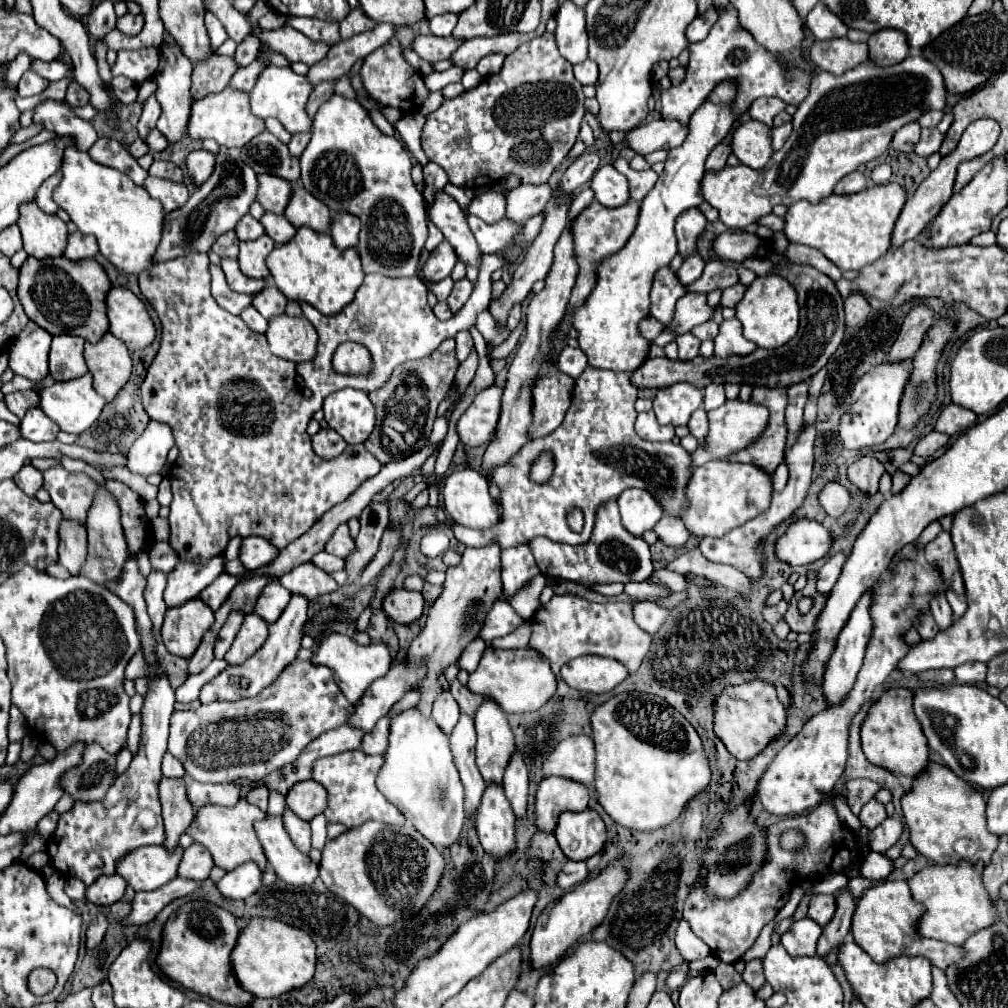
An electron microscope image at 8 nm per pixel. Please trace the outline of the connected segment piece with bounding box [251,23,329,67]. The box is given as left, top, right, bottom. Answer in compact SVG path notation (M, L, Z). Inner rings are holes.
M251 23L251 27L253 27L253 33L261 41L265 41L273 51L285 55L289 63L303 61L311 67L319 63L327 55L327 49L329 49L327 43L311 43L311 39L307 39L303 33L287 25L273 29L273 31L267 31L267 29L263 31L259 23Z

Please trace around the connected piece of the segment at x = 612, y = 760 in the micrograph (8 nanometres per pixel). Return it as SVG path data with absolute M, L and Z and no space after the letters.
M641 691L613 695L591 713L591 731L597 751L595 757L597 801L601 803L605 813L623 827L651 831L669 825L673 819L679 817L683 807L711 781L709 761L697 731L675 707L671 707L665 699L657 695Z

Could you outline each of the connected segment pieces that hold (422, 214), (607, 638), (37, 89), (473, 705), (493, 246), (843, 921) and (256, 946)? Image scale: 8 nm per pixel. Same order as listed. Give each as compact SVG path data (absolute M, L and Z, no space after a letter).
M333 93L327 103L319 107L313 119L313 137L301 159L303 187L323 201L331 211L349 211L361 219L359 255L365 273L381 273L387 277L413 277L419 265L419 253L427 241L427 211L423 195L411 179L411 155L397 137L383 135L371 121L369 111L355 99Z
M555 595L547 605L541 605L533 619L533 633L529 639L529 647L545 655L551 663L555 675L559 669L581 655L601 655L611 657L629 669L629 673L637 671L647 651L651 649L651 635L645 633L633 621L633 603L589 603L577 595Z
M25 71L23 73L23 77L21 77L21 81L19 81L19 89L17 89L17 93L21 95L21 97L31 97L31 95L39 95L39 93L43 93L45 89L47 89L47 81L43 79L43 77L39 77L39 75L35 75L35 71Z
M457 679L449 683L449 691L453 693L455 701L459 703L459 709L461 709L463 713L467 713L467 715L475 717L475 711L477 711L477 707L481 705L483 697L481 697L481 695L471 693L471 691L467 689L467 685L461 685Z
M473 215L467 217L467 223L469 223L469 227L475 235L475 241L477 241L481 253L497 253L497 251L503 251L503 249L507 251L511 247L511 251L507 251L509 253L509 265L511 265L511 261L519 253L517 247L513 251L513 243L511 243L513 235L519 231L519 227L515 223L511 223L509 219L501 219L499 223L487 225Z
M841 889L835 897L837 897L835 917L831 919L831 923L827 927L823 927L823 935L819 937L817 951L815 951L815 955L819 955L821 959L825 959L833 949L843 945L843 941L847 939L849 927L851 927L853 911L855 911L855 899L851 897L849 891Z
M251 919L241 931L237 947L231 953L231 965L237 981L253 997L281 997L311 981L315 973L315 943L297 927L277 919Z

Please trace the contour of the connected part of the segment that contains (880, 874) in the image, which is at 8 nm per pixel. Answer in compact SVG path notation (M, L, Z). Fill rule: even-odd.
M869 853L867 859L863 859L861 869L859 869L859 877L871 879L871 881L881 881L885 879L889 873L893 871L893 861L883 857L881 853Z

